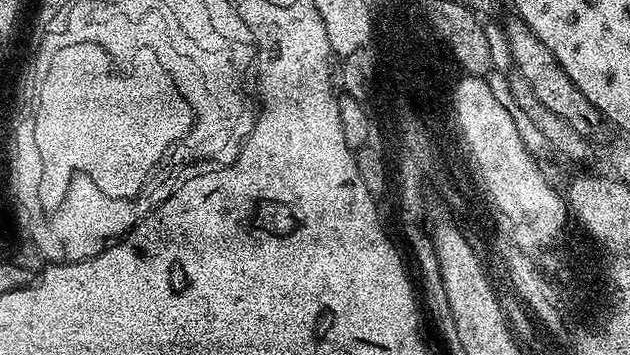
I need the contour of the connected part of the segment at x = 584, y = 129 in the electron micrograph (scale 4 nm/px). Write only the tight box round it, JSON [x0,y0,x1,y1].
[504,16,602,136]

